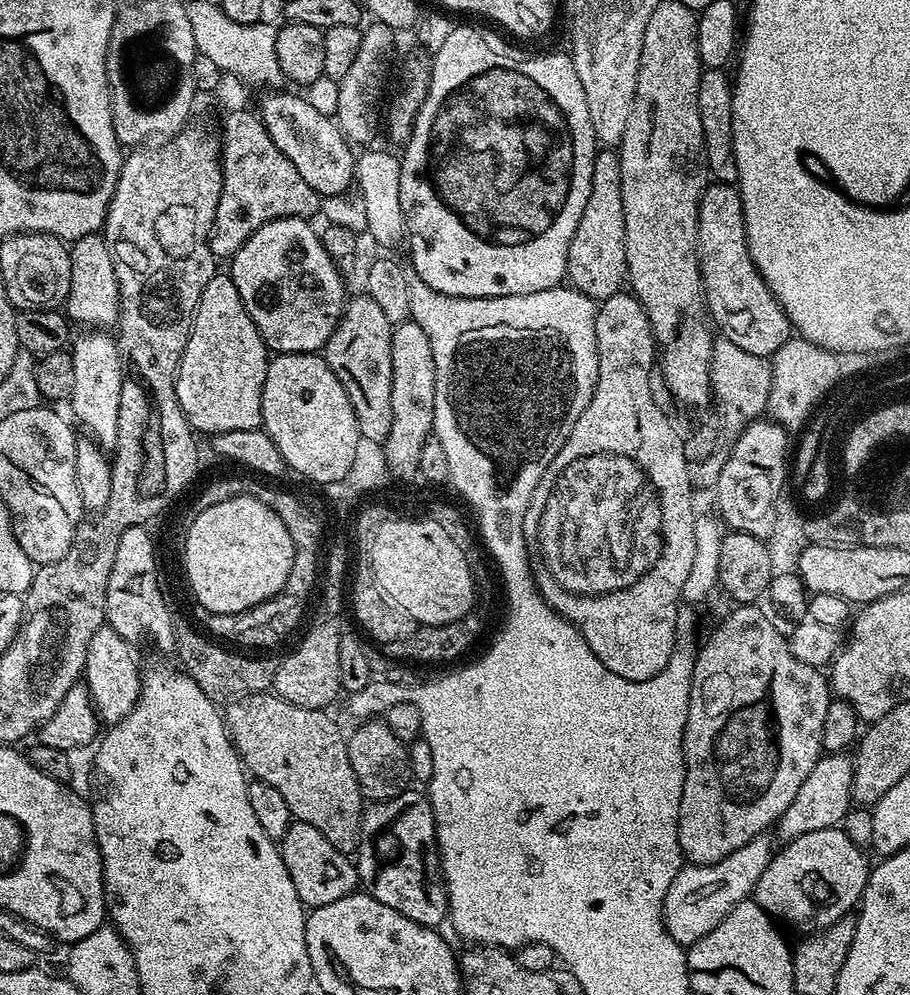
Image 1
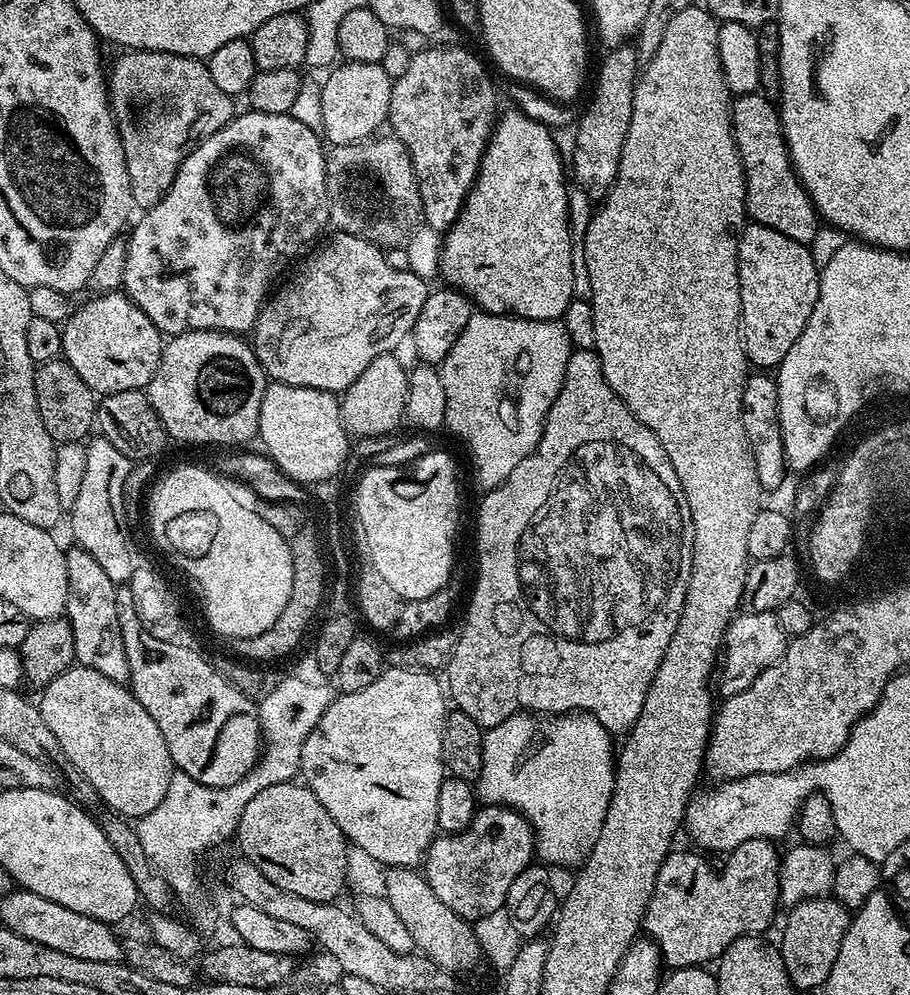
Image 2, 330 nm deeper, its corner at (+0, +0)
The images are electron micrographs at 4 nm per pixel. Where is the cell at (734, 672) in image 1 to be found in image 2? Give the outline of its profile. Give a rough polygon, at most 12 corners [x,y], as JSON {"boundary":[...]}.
{"boundary":[[754,838],[711,872],[673,850],[643,931],[669,969],[764,934],[782,852]]}

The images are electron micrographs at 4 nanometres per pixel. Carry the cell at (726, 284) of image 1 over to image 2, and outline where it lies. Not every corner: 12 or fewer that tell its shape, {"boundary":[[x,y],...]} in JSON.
{"boundary":[[752,222],[736,247],[744,350],[790,354],[820,297],[813,249]]}

